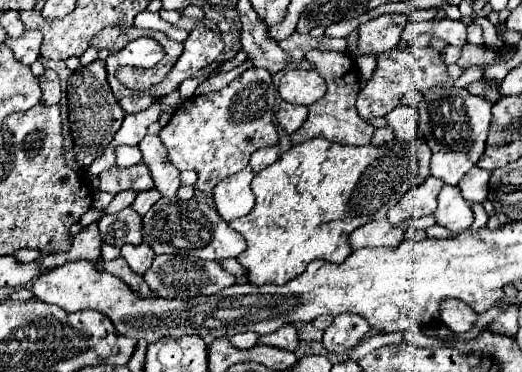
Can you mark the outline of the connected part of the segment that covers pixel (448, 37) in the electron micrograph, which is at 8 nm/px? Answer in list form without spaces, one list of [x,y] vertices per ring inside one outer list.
[[[443,18],[437,22],[437,38],[443,40],[447,46],[465,46],[467,44],[467,28],[463,22],[455,22]]]

